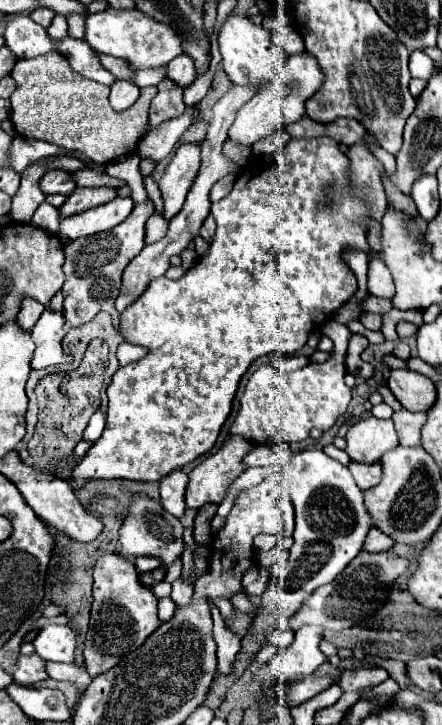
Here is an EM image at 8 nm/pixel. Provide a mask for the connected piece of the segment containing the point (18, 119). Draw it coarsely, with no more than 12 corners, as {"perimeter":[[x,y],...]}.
{"perimeter":[[62,54],[18,60],[20,136],[110,164],[136,150],[156,86],[124,112]]}

